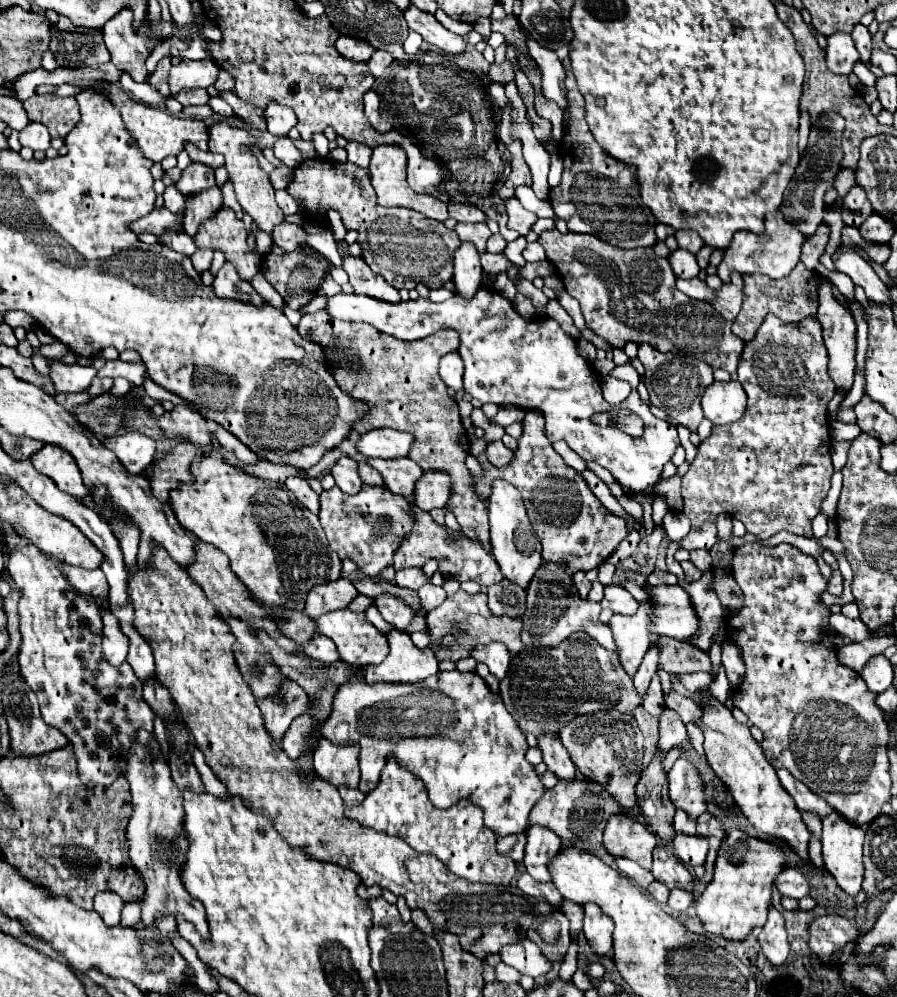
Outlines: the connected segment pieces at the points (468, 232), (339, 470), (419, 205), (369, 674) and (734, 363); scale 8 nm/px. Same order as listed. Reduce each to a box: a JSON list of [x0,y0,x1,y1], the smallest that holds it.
[[456,222,492,254],[330,456,362,494],[370,144,448,222],[364,632,438,684],[538,230,744,372]]

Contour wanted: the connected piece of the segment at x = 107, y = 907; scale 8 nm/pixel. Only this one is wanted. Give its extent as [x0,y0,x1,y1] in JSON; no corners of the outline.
[94,892,122,926]

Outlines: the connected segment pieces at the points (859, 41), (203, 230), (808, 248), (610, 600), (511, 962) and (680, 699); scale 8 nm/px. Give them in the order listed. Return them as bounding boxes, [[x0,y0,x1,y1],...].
[[852,24,872,62],[194,208,260,282],[800,222,830,270],[602,586,640,616],[500,938,552,980],[664,692,700,724]]

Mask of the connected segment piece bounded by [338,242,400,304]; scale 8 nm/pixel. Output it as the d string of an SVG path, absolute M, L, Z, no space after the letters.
M340 242L338 250L342 254L342 266L350 276L354 294L366 294L376 300L384 300L384 302L392 302L392 304L400 302L400 294L396 288L392 288L382 276L376 276L362 258L352 258L348 254L346 242Z

